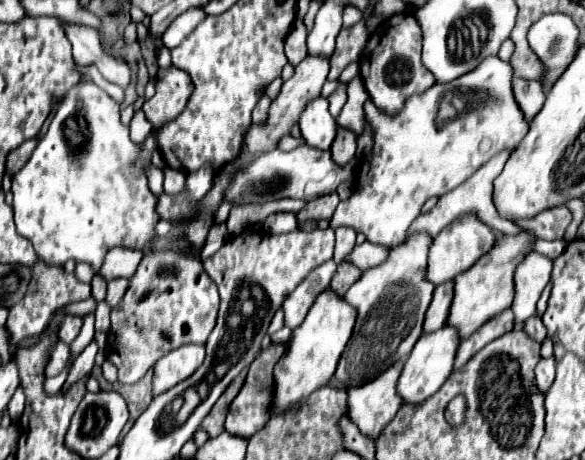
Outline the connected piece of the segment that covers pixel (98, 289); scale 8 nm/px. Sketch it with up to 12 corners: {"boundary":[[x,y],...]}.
{"boundary":[[92,279],[92,297],[96,303],[106,297],[106,281]]}

